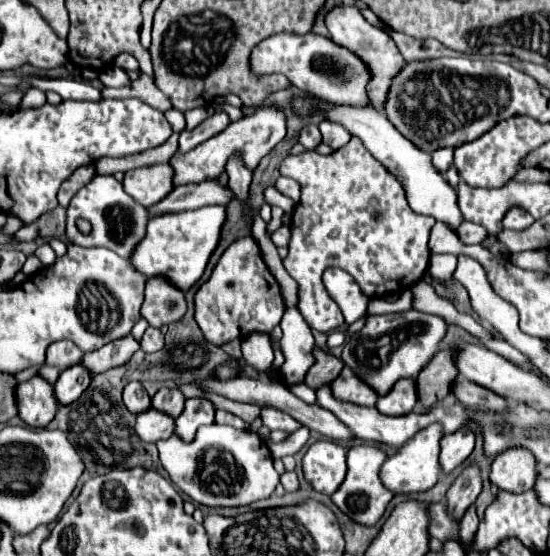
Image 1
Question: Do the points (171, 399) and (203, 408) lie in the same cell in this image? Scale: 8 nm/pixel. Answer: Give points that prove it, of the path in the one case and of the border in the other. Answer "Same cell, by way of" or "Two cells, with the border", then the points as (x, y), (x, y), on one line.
Two cells, with the border (174, 419), (176, 419), (182, 413), (185, 401), (187, 399)

